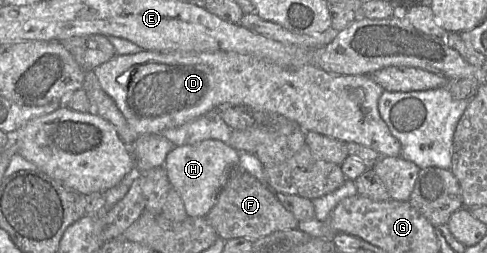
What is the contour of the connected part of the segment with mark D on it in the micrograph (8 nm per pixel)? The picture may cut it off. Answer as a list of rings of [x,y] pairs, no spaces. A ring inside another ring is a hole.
[[[142,50],[131,55],[115,55],[93,70],[102,89],[115,101],[129,128],[138,137],[161,135],[167,129],[182,126],[220,106],[237,105],[251,110],[278,113],[297,123],[304,131],[357,143],[377,151],[382,157],[401,157],[401,144],[380,116],[378,100],[385,91],[369,75],[341,75],[312,64],[290,70],[251,55],[229,51],[156,52]]]

